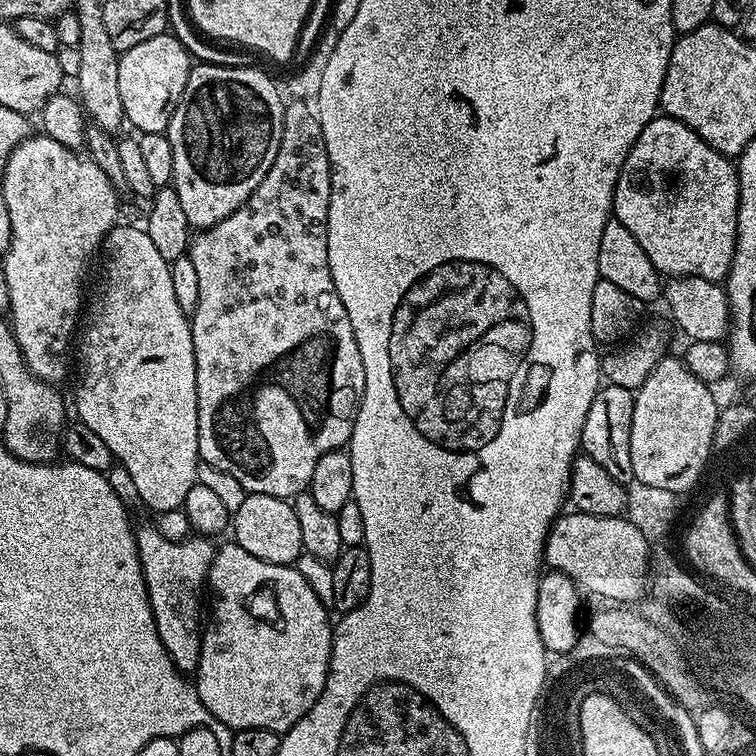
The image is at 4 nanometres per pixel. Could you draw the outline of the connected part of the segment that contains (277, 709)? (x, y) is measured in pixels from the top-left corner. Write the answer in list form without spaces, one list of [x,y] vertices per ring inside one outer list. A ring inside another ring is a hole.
[[[234,542],[224,545],[221,543],[217,547],[215,556],[211,557],[211,562],[206,584],[210,592],[212,588],[212,621],[209,624],[207,621],[200,638],[200,657],[194,673],[198,698],[202,698],[202,706],[206,706],[208,715],[213,721],[217,720],[218,723],[225,724],[226,727],[232,728],[231,730],[264,728],[266,731],[279,734],[288,732],[290,726],[294,726],[294,722],[298,722],[298,718],[302,718],[302,714],[309,712],[314,706],[314,702],[318,702],[318,698],[326,686],[334,631],[333,621],[331,619],[328,621],[329,605],[323,604],[318,598],[318,594],[314,594],[314,590],[310,590],[310,585],[306,583],[306,578],[302,578],[299,567],[291,564],[262,562],[262,558],[254,558],[254,554],[246,554],[246,550],[242,550],[242,546],[238,546]]]

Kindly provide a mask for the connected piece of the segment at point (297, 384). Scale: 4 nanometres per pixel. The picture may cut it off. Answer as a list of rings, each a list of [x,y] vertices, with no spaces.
[[[289,99],[284,105],[284,125],[282,126],[282,134],[280,135],[278,154],[274,158],[270,170],[266,170],[266,178],[262,178],[262,182],[258,182],[254,194],[250,194],[248,201],[246,201],[246,203],[244,203],[244,205],[238,210],[234,210],[234,214],[222,218],[222,222],[218,222],[213,228],[205,228],[197,231],[195,235],[191,237],[188,251],[186,253],[190,258],[190,262],[194,262],[194,271],[198,274],[198,306],[190,314],[190,323],[192,325],[192,341],[194,342],[194,362],[196,363],[198,450],[200,451],[200,458],[205,464],[214,466],[218,470],[226,470],[226,474],[230,474],[238,482],[242,482],[242,486],[248,494],[270,494],[274,498],[282,498],[283,500],[291,501],[293,498],[307,493],[312,483],[312,479],[314,478],[314,466],[318,466],[318,462],[326,454],[343,449],[345,445],[347,445],[348,439],[352,436],[352,431],[354,430],[354,422],[356,421],[356,415],[360,409],[360,403],[364,397],[366,370],[362,366],[362,354],[358,350],[358,342],[354,338],[354,330],[350,326],[350,318],[346,314],[346,306],[342,302],[342,298],[338,298],[338,290],[334,286],[334,278],[330,274],[330,262],[328,261],[328,207],[330,206],[331,193],[332,183],[330,182],[330,162],[328,161],[326,146],[324,145],[324,139],[322,138],[320,120],[309,105],[307,108],[307,106],[300,100],[291,101]]]

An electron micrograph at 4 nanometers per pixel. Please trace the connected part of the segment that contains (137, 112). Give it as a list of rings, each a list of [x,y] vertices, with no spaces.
[[[173,34],[146,38],[146,42],[120,53],[118,62],[118,91],[122,94],[124,118],[129,125],[136,127],[137,133],[163,132],[167,133],[168,123],[182,98],[182,90],[186,90],[186,78],[194,63],[193,57],[188,57],[184,44]]]

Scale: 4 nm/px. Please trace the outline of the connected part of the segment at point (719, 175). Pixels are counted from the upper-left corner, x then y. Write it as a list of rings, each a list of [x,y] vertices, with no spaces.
[[[657,114],[642,130],[642,134],[638,134],[638,142],[634,142],[630,154],[626,154],[626,162],[618,174],[618,182],[612,195],[612,210],[615,219],[620,220],[622,226],[626,226],[626,230],[630,230],[630,234],[634,234],[634,238],[638,238],[638,246],[642,246],[642,250],[646,250],[646,258],[650,258],[650,262],[656,267],[656,271],[660,273],[661,277],[697,276],[717,282],[727,281],[736,249],[736,227],[738,226],[738,206],[740,205],[740,183],[736,170],[737,165],[729,157],[714,150],[714,146],[710,146],[697,132],[690,130],[690,126],[669,116]]]

